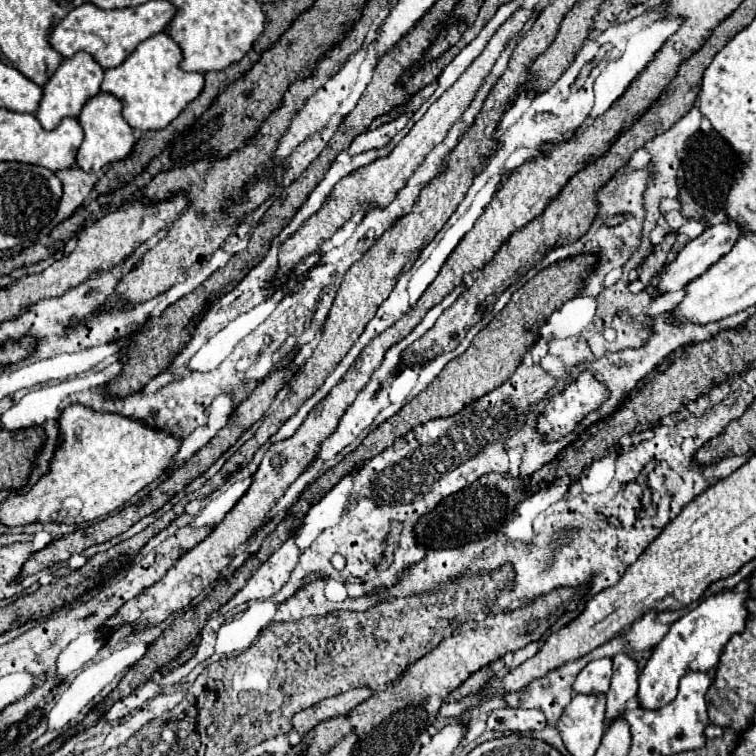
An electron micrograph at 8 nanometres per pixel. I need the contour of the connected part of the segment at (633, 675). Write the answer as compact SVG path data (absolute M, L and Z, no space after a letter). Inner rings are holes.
M625 653L613 657L613 679L607 691L607 719L615 719L625 711L625 703L637 695L639 667L637 661Z

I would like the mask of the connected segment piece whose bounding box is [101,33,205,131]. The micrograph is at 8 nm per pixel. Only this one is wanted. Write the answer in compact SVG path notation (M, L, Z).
M157 33L143 43L119 65L105 71L105 79L101 83L101 91L115 95L123 105L123 119L139 131L149 129L165 129L189 101L193 101L203 89L201 73L187 73L179 69L181 49L179 45L165 33Z

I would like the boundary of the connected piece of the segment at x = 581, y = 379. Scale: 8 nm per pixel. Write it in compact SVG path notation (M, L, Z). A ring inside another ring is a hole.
M583 371L575 381L571 381L569 385L565 385L563 391L559 391L547 405L545 409L539 413L535 429L539 431L539 435L543 437L545 443L553 443L563 439L567 433L575 431L575 427L593 411L597 411L605 401L609 399L609 389L597 381L597 377L593 375L593 371Z

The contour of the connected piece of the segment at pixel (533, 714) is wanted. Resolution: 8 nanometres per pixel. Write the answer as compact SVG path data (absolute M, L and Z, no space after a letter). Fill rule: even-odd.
M501 709L497 713L501 715L497 723L503 723L499 727L511 727L505 731L525 733L525 731L541 731L545 727L545 715L539 709Z

